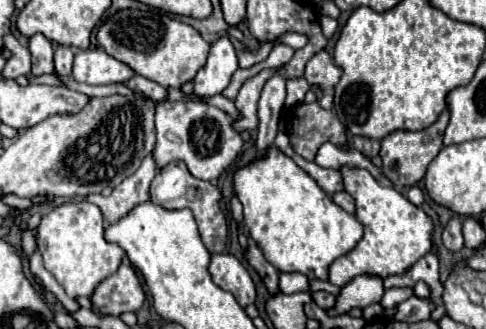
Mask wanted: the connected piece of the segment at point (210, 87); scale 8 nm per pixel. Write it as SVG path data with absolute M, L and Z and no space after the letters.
M220 37L216 43L212 43L206 65L194 77L194 95L198 95L198 99L220 95L228 87L236 69L236 51L228 37Z

